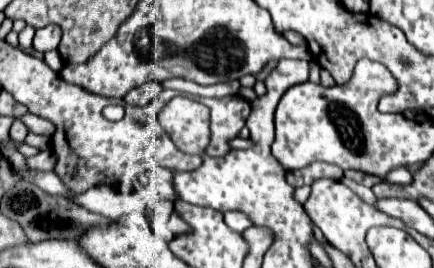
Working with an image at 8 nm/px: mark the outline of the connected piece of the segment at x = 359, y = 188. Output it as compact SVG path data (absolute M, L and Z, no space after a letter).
M342 177L340 181L342 181L342 183L346 185L346 187L350 187L350 189L352 189L352 191L354 191L354 193L356 193L356 195L360 197L360 199L364 199L364 201L366 201L368 205L372 205L372 203L376 201L376 197L372 195L372 191L370 191L368 187L364 187L362 183L356 183L356 181L352 181L352 179L348 179L348 177Z

